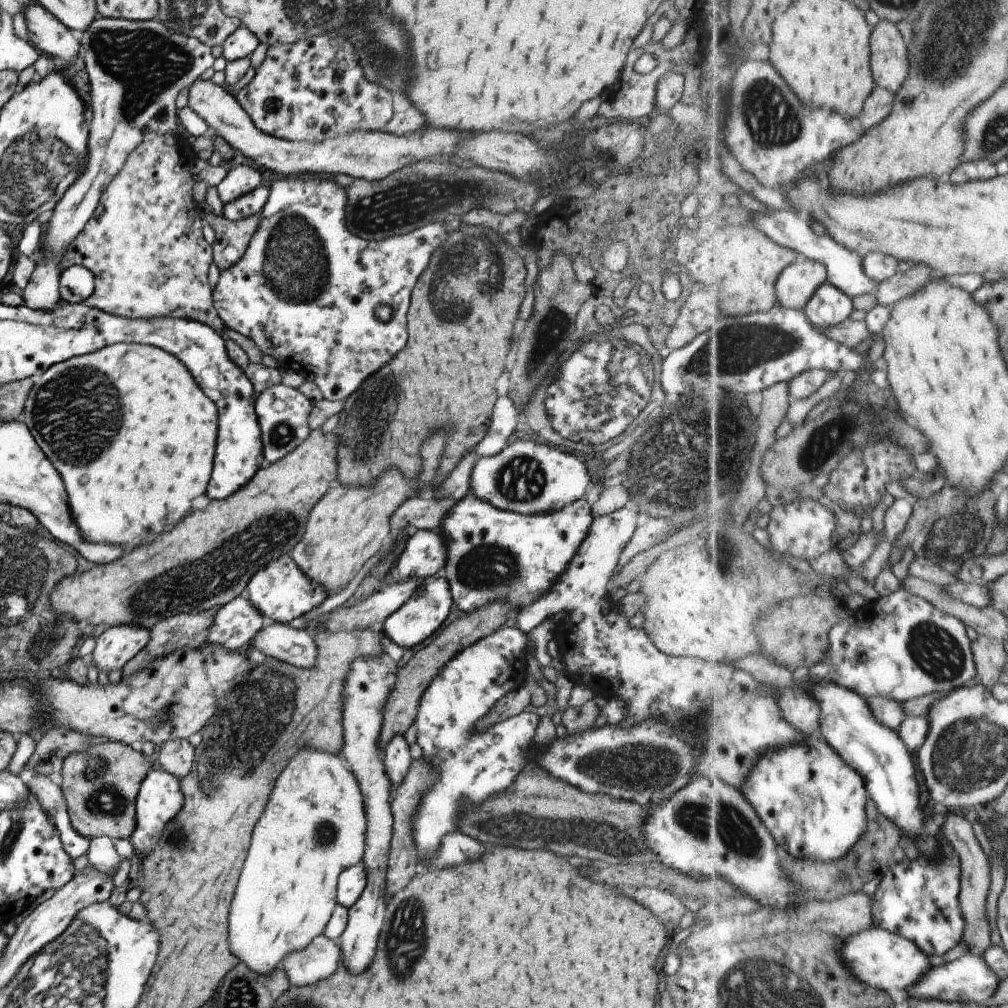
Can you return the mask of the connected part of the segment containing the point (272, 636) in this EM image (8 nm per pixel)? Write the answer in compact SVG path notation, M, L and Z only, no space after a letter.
M267 622L258 630L247 649L258 650L298 668L312 668L318 654L312 632L274 622Z

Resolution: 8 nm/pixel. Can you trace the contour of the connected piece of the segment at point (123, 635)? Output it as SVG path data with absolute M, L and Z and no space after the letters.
M112 626L100 634L96 648L88 658L99 672L122 669L142 648L146 647L150 632L142 626Z

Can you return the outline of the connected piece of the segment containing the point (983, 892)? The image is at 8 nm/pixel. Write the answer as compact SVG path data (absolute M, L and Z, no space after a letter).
M950 811L941 827L941 833L946 836L952 846L958 850L960 858L962 858L962 891L961 904L964 910L964 916L968 922L964 940L970 944L970 950L977 956L985 957L988 950L992 948L992 926L988 920L988 894L992 888L992 864L988 854L984 852L974 824L965 818L964 812Z

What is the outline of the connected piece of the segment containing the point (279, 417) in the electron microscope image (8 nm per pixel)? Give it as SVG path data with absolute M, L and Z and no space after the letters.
M282 383L270 386L256 396L255 412L262 434L262 456L268 464L281 460L308 438L311 432L308 426L308 416L310 416L313 404L314 402L306 398L300 390L284 386Z

